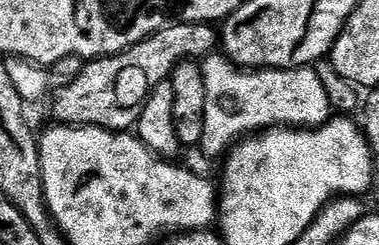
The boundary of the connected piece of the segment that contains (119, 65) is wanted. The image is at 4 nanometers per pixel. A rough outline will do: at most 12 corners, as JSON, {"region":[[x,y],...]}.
{"region":[[171,22],[91,59],[54,95],[59,124],[129,132],[156,85],[215,54],[213,23]]}

